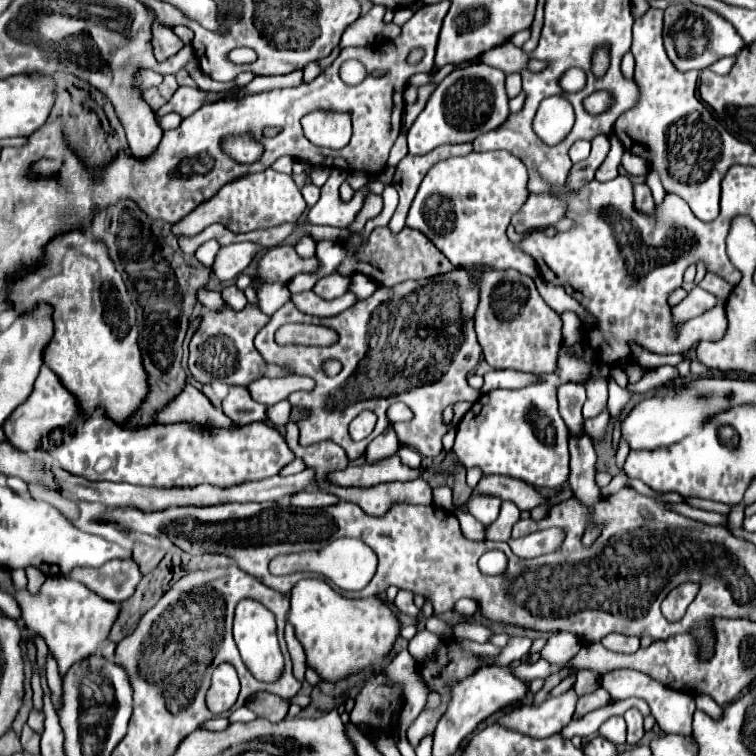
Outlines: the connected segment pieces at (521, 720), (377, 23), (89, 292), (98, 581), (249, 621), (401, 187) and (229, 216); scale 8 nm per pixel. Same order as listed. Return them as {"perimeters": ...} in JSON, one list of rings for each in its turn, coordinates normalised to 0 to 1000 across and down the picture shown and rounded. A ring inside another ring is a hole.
{"perimeters":[[[[758,907],[742,921],[728,921],[716,931],[687,931],[660,950],[660,958],[700,971],[705,976],[724,976],[742,968],[761,942],[765,919]]],[[[493,8],[485,19],[480,19],[478,24],[472,24],[456,42],[454,42],[454,53],[451,53],[451,63],[456,61],[488,61],[496,56],[499,45],[512,52],[522,52],[530,44],[530,36],[520,29],[507,29],[509,21],[509,8]]],[[[110,307],[75,312],[60,325],[60,339],[52,349],[52,357],[38,360],[28,370],[22,370],[15,378],[12,392],[20,399],[22,413],[33,413],[52,399],[62,399],[73,407],[73,442],[60,460],[60,481],[102,524],[104,537],[112,548],[134,537],[149,558],[165,561],[184,537],[184,529],[192,526],[194,497],[187,481],[187,463],[181,460],[179,410],[173,405],[171,389],[165,386],[160,362],[149,354],[149,349],[144,349],[144,339],[139,339],[139,328],[134,328],[134,323],[123,317],[123,312],[112,312]]],[[[168,738],[144,741],[134,751],[118,751],[118,757],[102,757],[102,762],[91,765],[102,765],[139,794],[163,796],[179,783],[179,775],[187,770],[189,759],[181,743]]],[[[321,792],[313,799],[308,841],[311,841],[311,849],[316,854],[324,881],[329,884],[329,889],[335,889],[335,894],[340,894],[340,899],[356,902],[372,894],[374,868],[372,868],[369,849],[364,841],[364,820],[361,820],[361,812],[348,799],[335,796],[332,792]]],[[[612,188],[612,190],[586,190],[586,193],[578,193],[575,198],[570,198],[567,204],[560,204],[560,206],[544,206],[541,204],[541,206],[536,206],[528,214],[520,234],[520,245],[528,257],[528,269],[520,288],[517,288],[517,294],[515,294],[515,304],[520,310],[533,304],[541,272],[544,272],[549,257],[552,257],[552,249],[554,249],[557,238],[567,228],[567,222],[575,220],[578,214],[589,212],[589,209],[620,204],[623,198],[626,198],[626,193],[620,188]]],[[[353,222],[348,228],[324,230],[319,235],[311,235],[306,241],[295,243],[279,265],[271,265],[253,283],[247,283],[237,294],[231,294],[226,299],[226,307],[234,315],[258,312],[282,294],[295,296],[306,307],[329,307],[329,304],[340,304],[340,302],[366,299],[374,294],[393,294],[403,275],[406,275],[406,270],[398,259],[396,249],[390,246],[388,235]]]]}

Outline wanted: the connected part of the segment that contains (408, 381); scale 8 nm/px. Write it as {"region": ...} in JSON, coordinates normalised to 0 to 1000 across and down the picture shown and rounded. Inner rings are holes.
{"region":[[[602,354],[567,370],[536,370],[520,381],[499,381],[488,394],[475,397],[464,407],[435,421],[401,415],[388,399],[369,407],[358,418],[358,426],[340,442],[337,458],[356,481],[374,484],[385,495],[409,497],[417,503],[417,513],[411,519],[396,516],[380,526],[385,537],[406,542],[406,550],[393,556],[396,587],[409,590],[425,582],[443,582],[459,598],[462,608],[470,608],[480,603],[485,587],[496,577],[520,563],[528,587],[549,593],[557,603],[578,603],[586,595],[583,579],[594,569],[594,563],[583,558],[583,545],[602,532],[628,532],[634,526],[631,516],[618,508],[618,492],[626,489],[636,474],[636,458],[626,434],[631,402],[634,384],[631,373],[626,373],[626,360],[618,354]],[[380,426],[438,431],[446,437],[448,452],[435,460],[390,455],[369,458],[361,444],[366,434]],[[435,474],[454,479],[454,489],[440,500],[430,497],[425,489],[427,476]],[[520,532],[544,537],[546,553],[533,561],[517,561],[512,553],[512,540]],[[478,542],[493,542],[499,548],[499,563],[491,577],[478,585],[467,585],[459,563]]]}

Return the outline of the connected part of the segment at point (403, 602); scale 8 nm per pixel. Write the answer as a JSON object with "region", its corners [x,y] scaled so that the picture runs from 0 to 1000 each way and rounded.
{"region":[[[528,780],[525,791],[522,791],[522,802],[525,802],[530,810],[541,812],[541,815],[552,815],[552,812],[557,810],[557,807],[549,802],[549,796],[546,796],[546,786],[544,786],[544,783],[536,783],[536,780]]]}

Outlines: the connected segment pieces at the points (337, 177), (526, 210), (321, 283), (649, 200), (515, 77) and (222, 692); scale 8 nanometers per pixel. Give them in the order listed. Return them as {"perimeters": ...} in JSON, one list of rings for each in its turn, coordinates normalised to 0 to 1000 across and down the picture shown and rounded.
{"perimeters":[[[[438,222],[438,230],[433,241],[425,246],[422,267],[409,275],[406,291],[411,296],[427,296],[427,299],[442,299],[459,302],[470,290],[479,275],[484,258],[488,255],[485,245],[470,255],[466,265],[454,267],[448,262],[448,246],[459,235],[459,228],[450,222]]],[[[702,257],[688,279],[679,286],[676,296],[684,307],[692,308],[700,302],[734,296],[745,286],[747,267],[739,262],[739,257]]],[[[440,360],[440,362],[422,368],[419,376],[414,378],[414,386],[427,397],[440,397],[440,394],[454,392],[459,386],[459,378],[462,378],[462,368]]],[[[845,243],[837,247],[839,251],[839,272],[843,272],[845,278],[851,280],[864,280],[866,275],[866,267],[864,267],[864,259],[861,259],[861,251],[856,243]]],[[[676,98],[668,106],[668,116],[671,116],[671,127],[681,130],[689,122],[689,101],[687,98]]],[[[290,878],[282,889],[279,910],[274,913],[271,921],[274,937],[282,944],[300,942],[313,926],[313,913],[316,913],[316,899],[311,884],[306,878]]]]}

